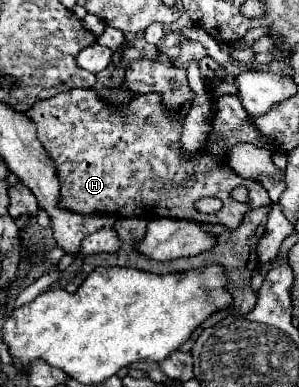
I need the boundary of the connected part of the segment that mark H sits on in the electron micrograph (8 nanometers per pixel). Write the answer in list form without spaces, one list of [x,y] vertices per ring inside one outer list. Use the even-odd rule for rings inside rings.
[[[73,89],[59,93],[51,99],[37,101],[25,113],[37,125],[37,139],[47,149],[49,157],[57,165],[57,175],[61,181],[61,207],[75,211],[75,213],[107,213],[107,215],[121,215],[121,217],[177,217],[177,219],[191,219],[199,223],[211,225],[225,225],[227,229],[237,229],[243,221],[243,215],[251,207],[269,205],[271,199],[267,191],[253,179],[237,177],[237,173],[221,159],[207,155],[205,149],[183,155],[181,153],[181,129],[183,117],[177,113],[167,113],[161,109],[161,95],[149,93],[139,95],[129,101],[129,105],[121,109],[107,107],[93,89]],[[237,185],[245,185],[249,189],[249,203],[237,203],[231,197],[231,191]],[[199,197],[217,197],[223,201],[223,207],[215,215],[203,215],[195,209],[195,201]]]

